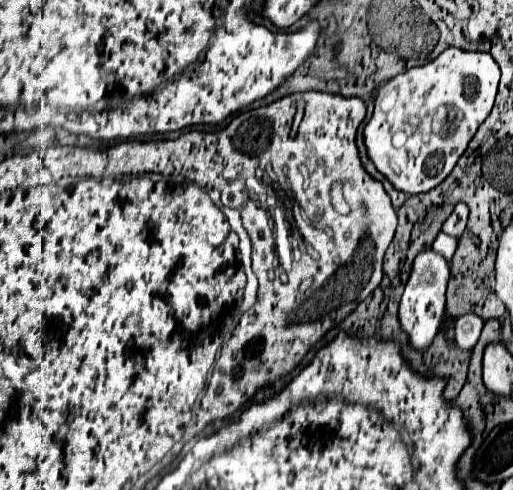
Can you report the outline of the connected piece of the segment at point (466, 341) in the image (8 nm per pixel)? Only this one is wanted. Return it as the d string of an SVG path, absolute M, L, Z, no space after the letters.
M475 313L461 316L455 322L456 344L461 349L472 350L481 334L484 321Z

